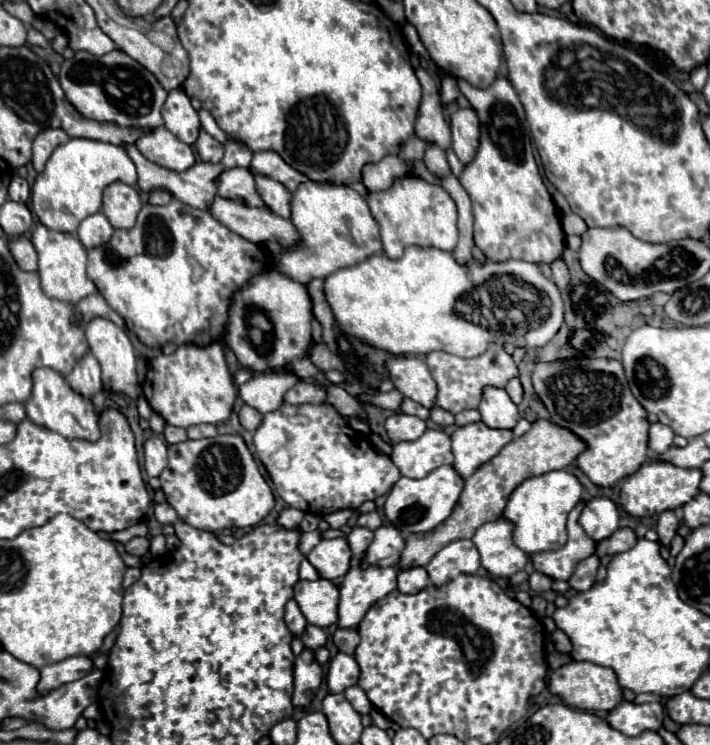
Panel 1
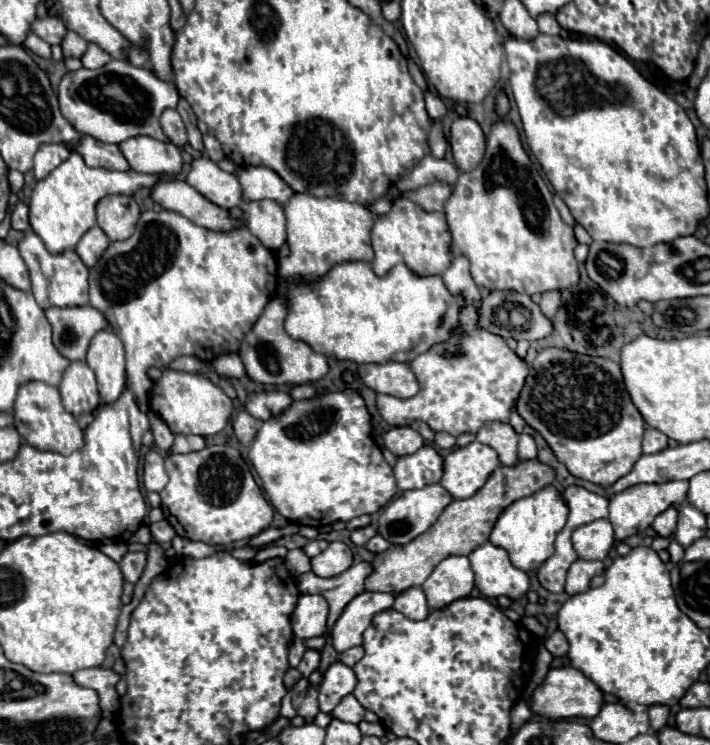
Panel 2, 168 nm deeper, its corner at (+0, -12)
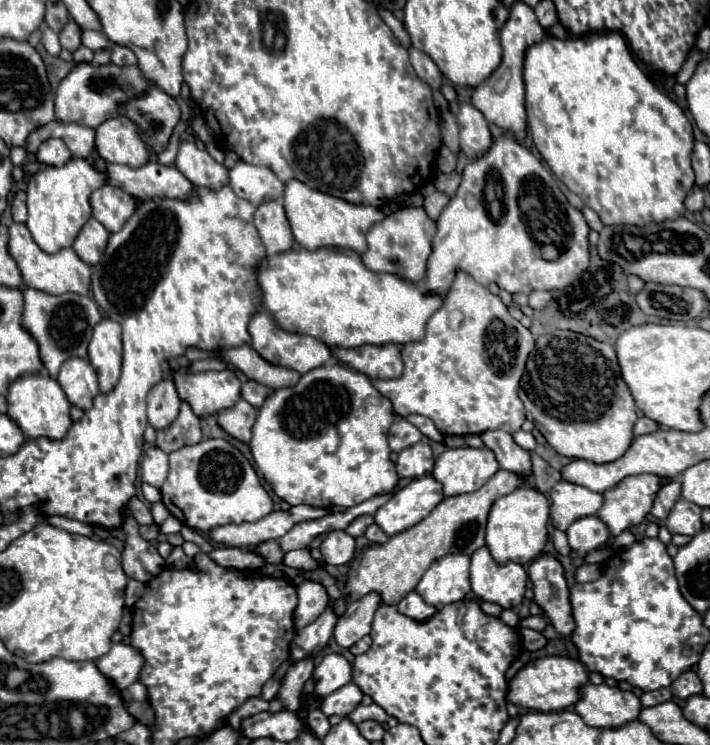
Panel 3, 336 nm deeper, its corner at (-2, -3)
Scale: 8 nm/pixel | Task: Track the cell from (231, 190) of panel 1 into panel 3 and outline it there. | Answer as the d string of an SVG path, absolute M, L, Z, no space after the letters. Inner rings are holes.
M181 143L179 155L175 159L175 167L183 171L183 175L193 181L197 187L221 189L229 183L229 171L225 165L217 163L207 151L199 149L195 143Z

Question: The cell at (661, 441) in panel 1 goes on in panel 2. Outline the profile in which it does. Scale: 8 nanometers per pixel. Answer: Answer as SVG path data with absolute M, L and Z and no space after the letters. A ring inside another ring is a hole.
M647 428L643 434L643 452L645 454L655 454L667 448L667 436L655 428Z

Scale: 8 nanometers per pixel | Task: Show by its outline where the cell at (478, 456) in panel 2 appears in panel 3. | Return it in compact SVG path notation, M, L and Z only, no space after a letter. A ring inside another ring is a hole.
M457 447L437 457L431 475L443 483L445 497L451 497L477 491L497 471L499 463L489 447Z

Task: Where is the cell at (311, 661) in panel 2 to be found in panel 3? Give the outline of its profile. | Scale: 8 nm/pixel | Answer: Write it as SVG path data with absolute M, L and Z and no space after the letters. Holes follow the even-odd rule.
M305 657L301 661L297 661L285 675L283 683L281 683L281 689L277 693L277 699L283 701L285 709L289 711L297 711L299 707L299 695L303 693L303 685L305 681L311 677L313 673L313 659L311 657Z

